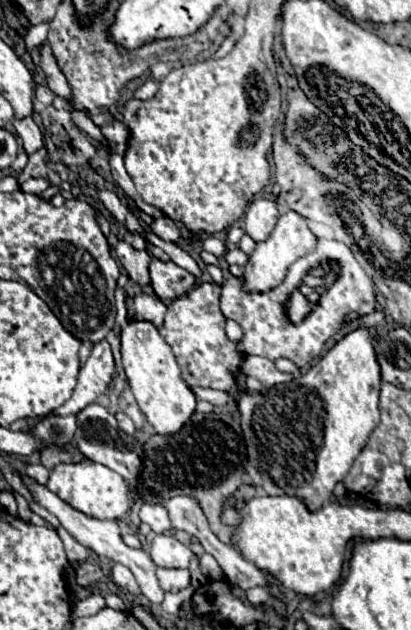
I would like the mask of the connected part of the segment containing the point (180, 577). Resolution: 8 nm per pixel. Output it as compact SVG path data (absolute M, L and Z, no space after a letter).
M157 568L157 578L165 592L179 592L189 586L189 570Z

